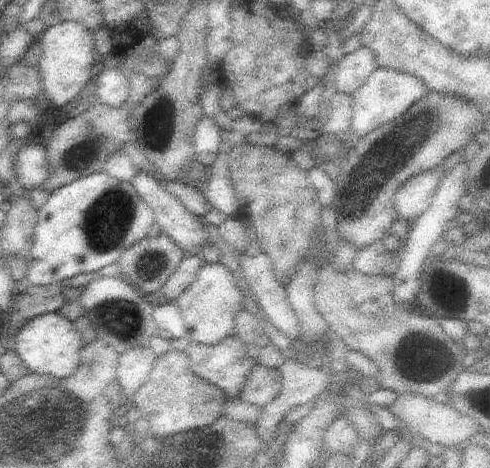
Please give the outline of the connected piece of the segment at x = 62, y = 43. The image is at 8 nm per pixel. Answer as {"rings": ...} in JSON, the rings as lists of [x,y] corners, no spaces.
{"rings":[[[62,19],[37,38],[30,58],[38,68],[44,96],[53,108],[76,101],[79,93],[92,77],[92,66],[101,59],[94,48],[95,37],[80,22]]]}

